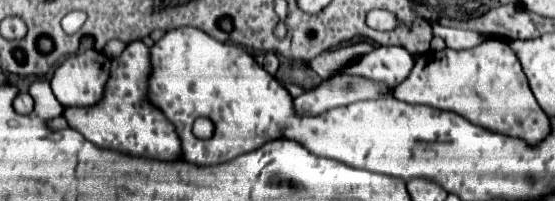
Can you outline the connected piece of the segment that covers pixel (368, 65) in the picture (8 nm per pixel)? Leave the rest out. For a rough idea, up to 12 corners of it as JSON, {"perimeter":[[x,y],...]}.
{"perimeter":[[377,46],[345,68],[371,80],[401,84],[411,72],[405,48]]}

